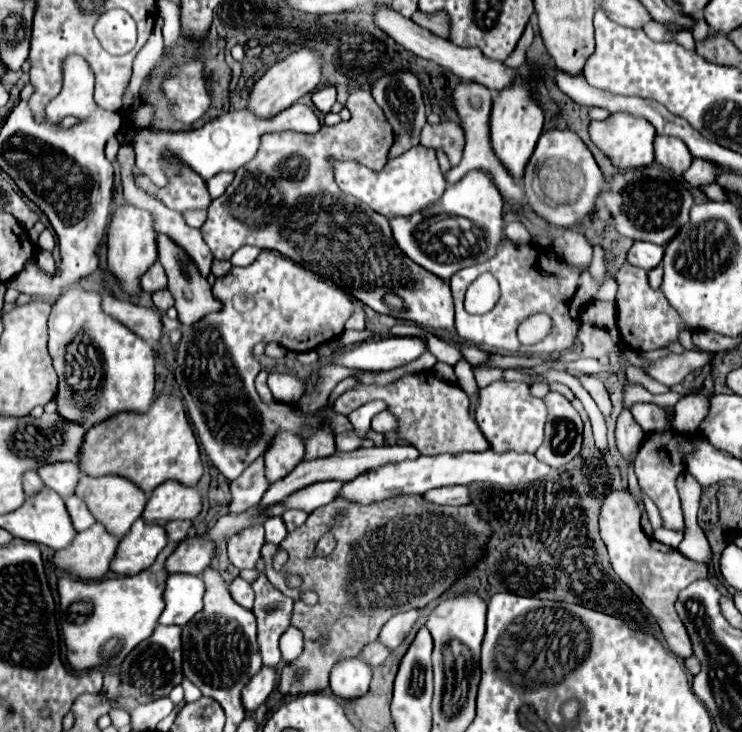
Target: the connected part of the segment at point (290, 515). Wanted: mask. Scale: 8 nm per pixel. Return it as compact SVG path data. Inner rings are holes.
M286 511L284 515L282 515L282 521L284 521L284 525L286 525L286 529L288 531L294 531L296 527L300 527L304 521L306 521L306 513L300 513L300 511Z

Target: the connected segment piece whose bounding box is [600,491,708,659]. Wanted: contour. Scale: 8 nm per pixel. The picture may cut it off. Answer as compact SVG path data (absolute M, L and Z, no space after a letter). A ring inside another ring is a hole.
M610 491L604 497L602 509L600 509L600 537L608 547L610 563L616 575L632 589L632 593L642 601L642 605L652 613L652 617L660 625L660 631L670 651L682 659L690 657L692 645L688 641L688 633L680 617L676 615L674 603L680 589L708 575L706 565L686 559L678 549L666 547L654 541L652 537L648 537L640 527L640 511L636 507L636 501L626 491Z

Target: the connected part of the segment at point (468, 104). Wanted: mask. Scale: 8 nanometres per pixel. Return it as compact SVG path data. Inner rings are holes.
M458 83L452 91L452 105L460 117L460 125L462 125L462 131L464 131L464 139L466 139L466 145L464 145L464 155L462 155L462 161L458 167L451 168L446 175L446 181L450 183L456 183L460 181L468 171L472 169L484 169L492 175L494 179L494 185L498 187L500 195L504 197L504 211L506 213L514 213L518 215L520 219L524 219L524 203L522 203L522 187L512 181L512 175L506 171L506 167L500 163L500 159L496 157L496 153L492 151L492 145L490 145L490 131L488 131L488 115L490 115L490 107L492 107L492 93L488 87L480 85L480 83Z

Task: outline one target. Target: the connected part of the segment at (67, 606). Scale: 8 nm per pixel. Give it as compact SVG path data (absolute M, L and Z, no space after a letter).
M178 543L166 545L148 569L132 577L80 581L64 575L58 581L60 627L66 643L66 659L72 669L116 669L140 641L150 637L164 609L162 593L168 577L164 561L174 547L178 547Z

